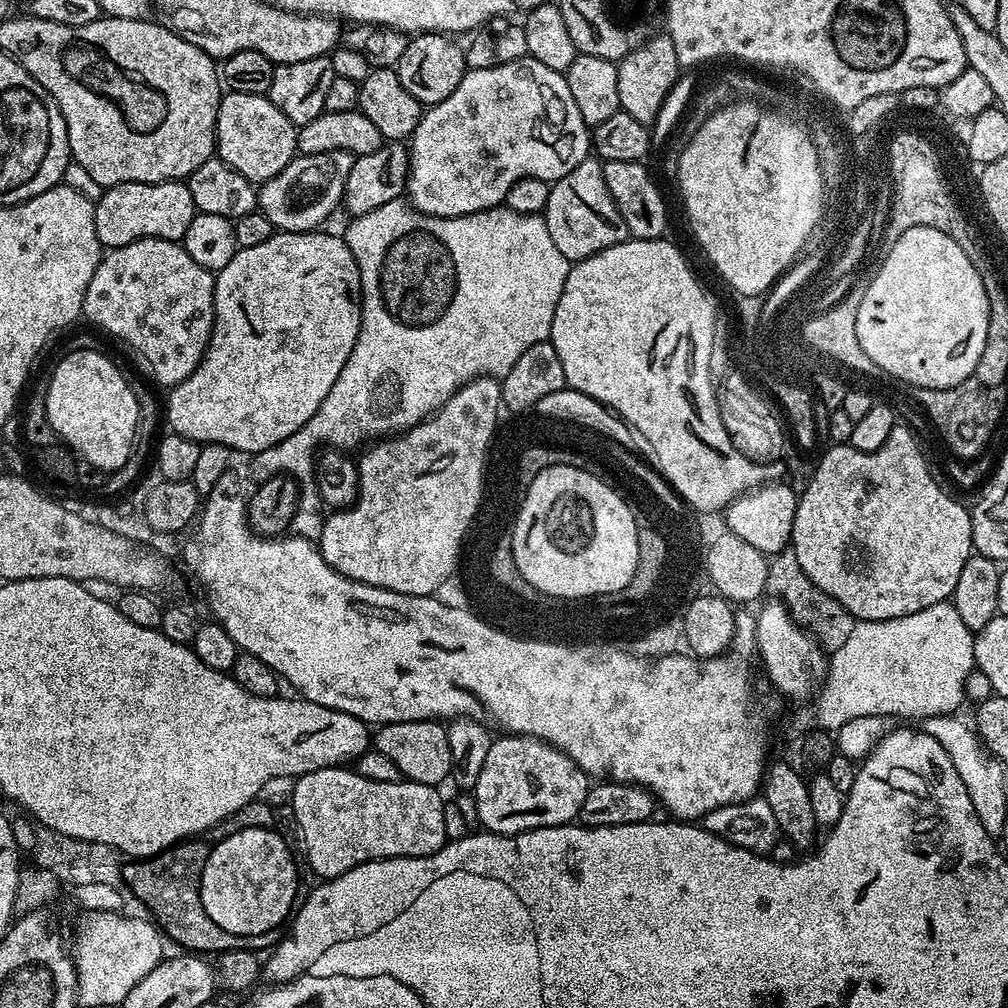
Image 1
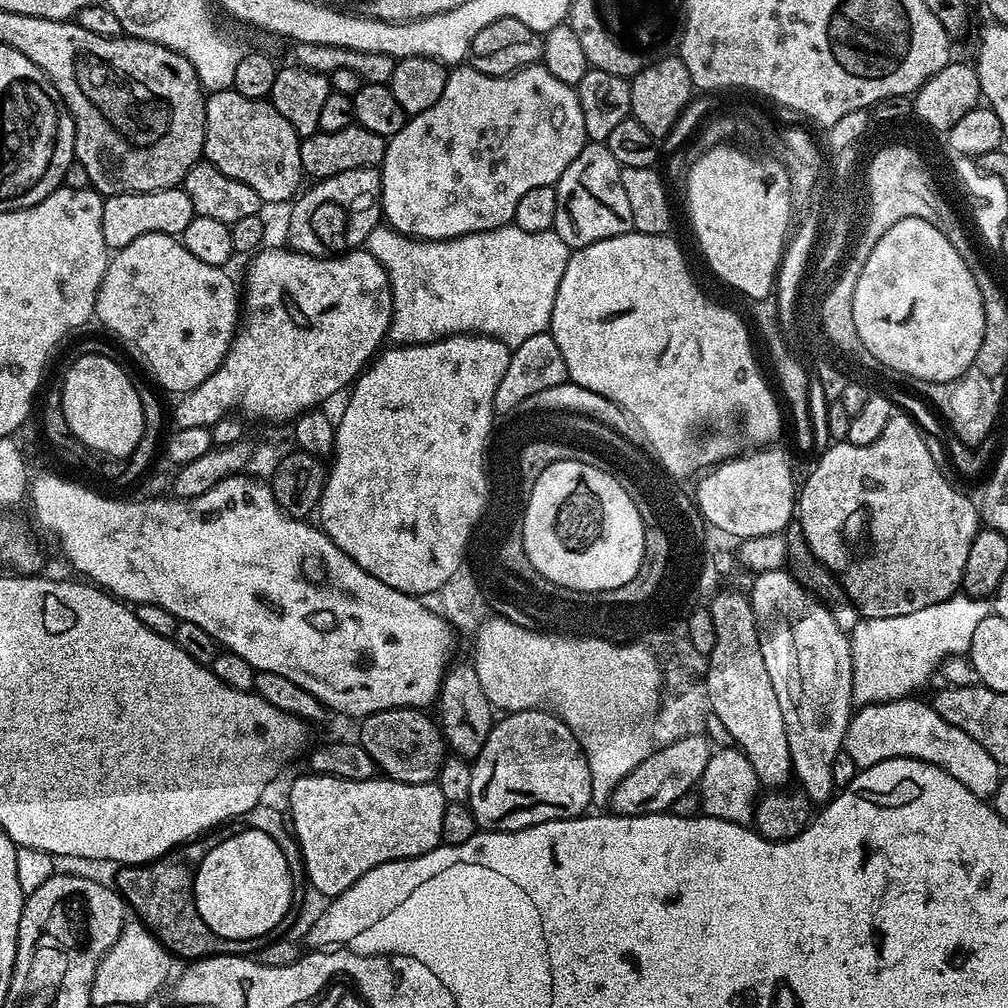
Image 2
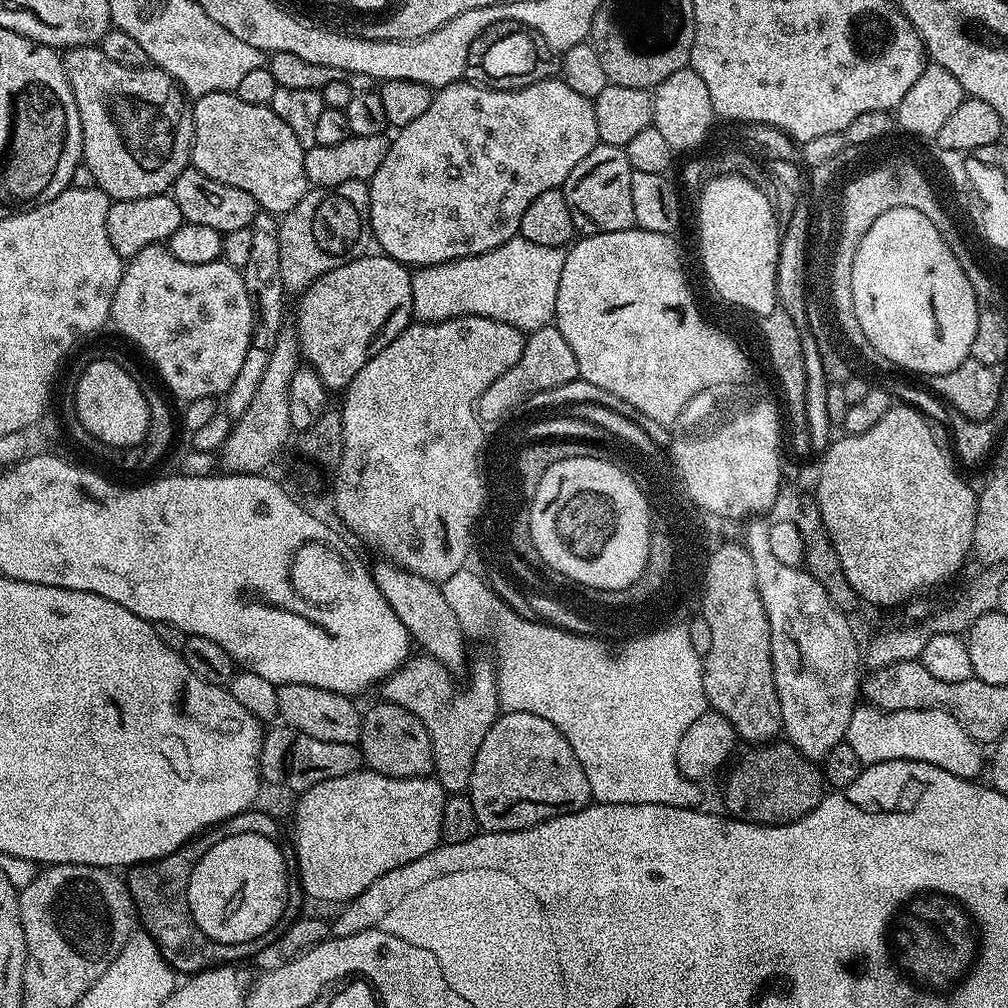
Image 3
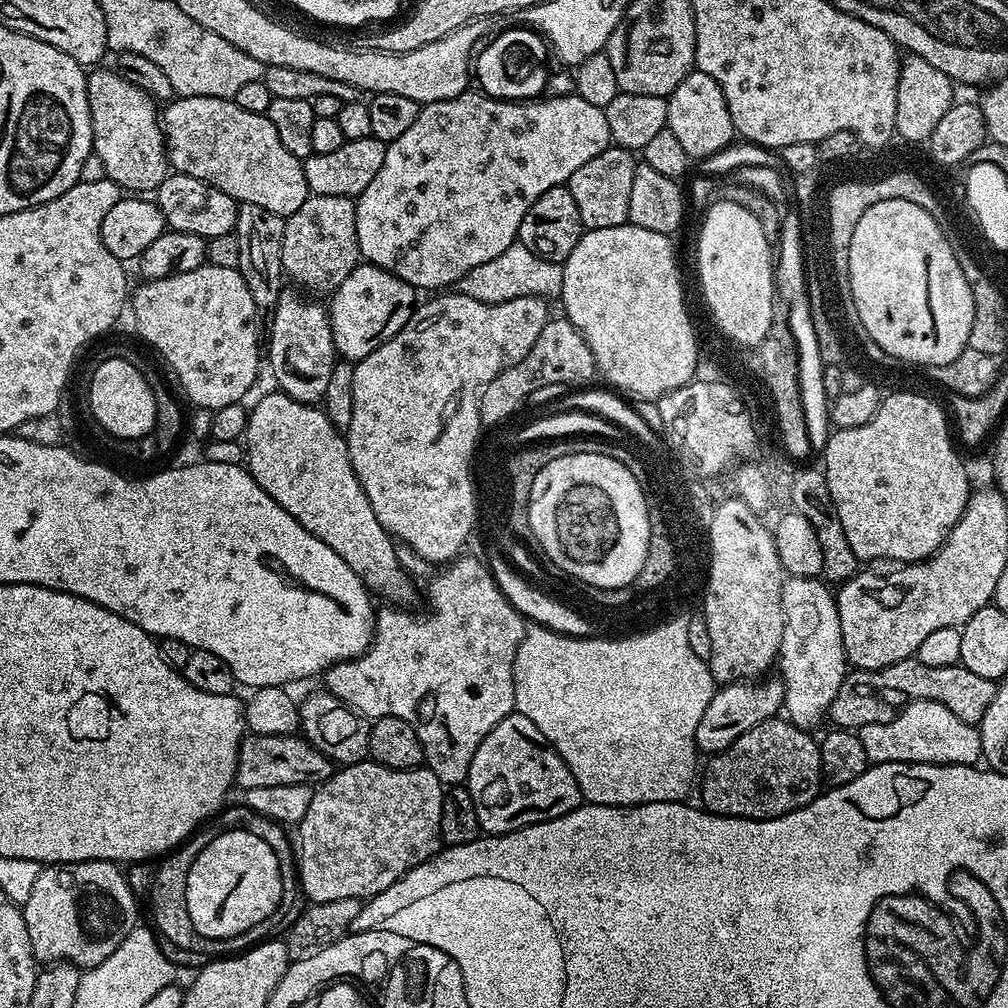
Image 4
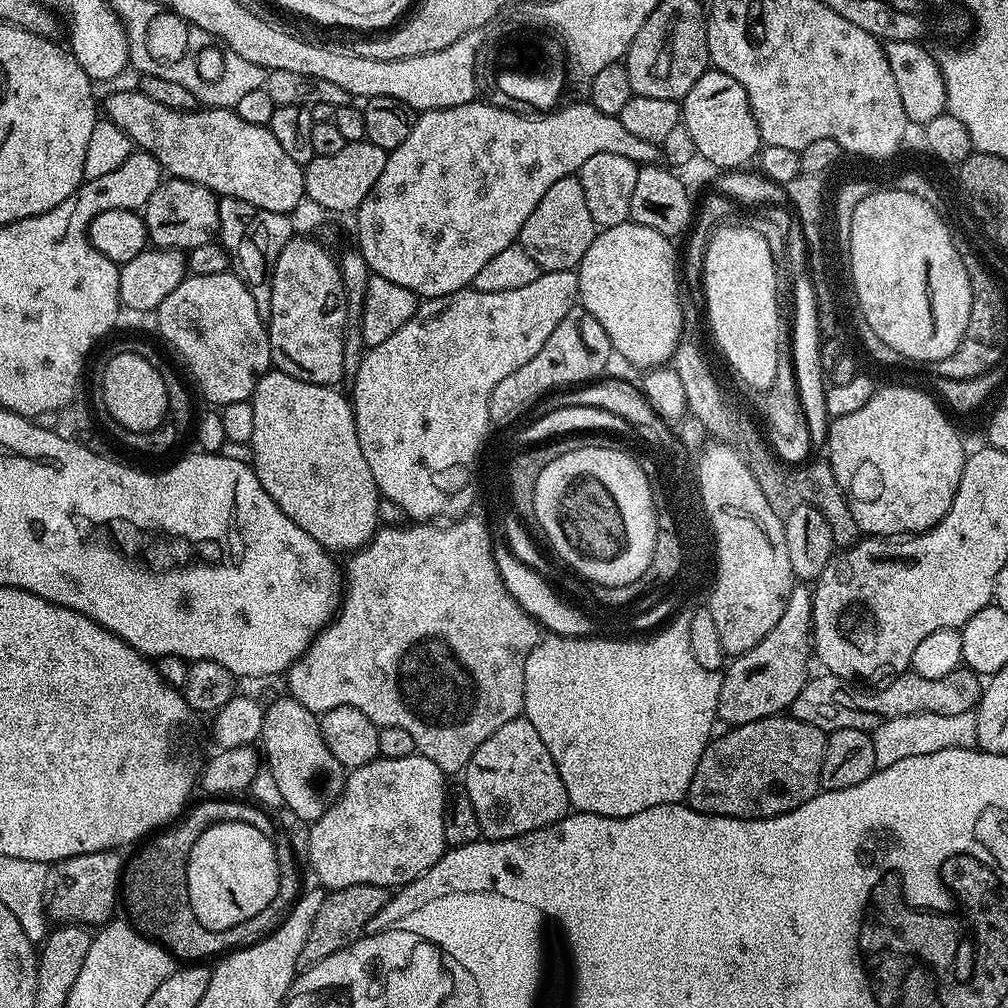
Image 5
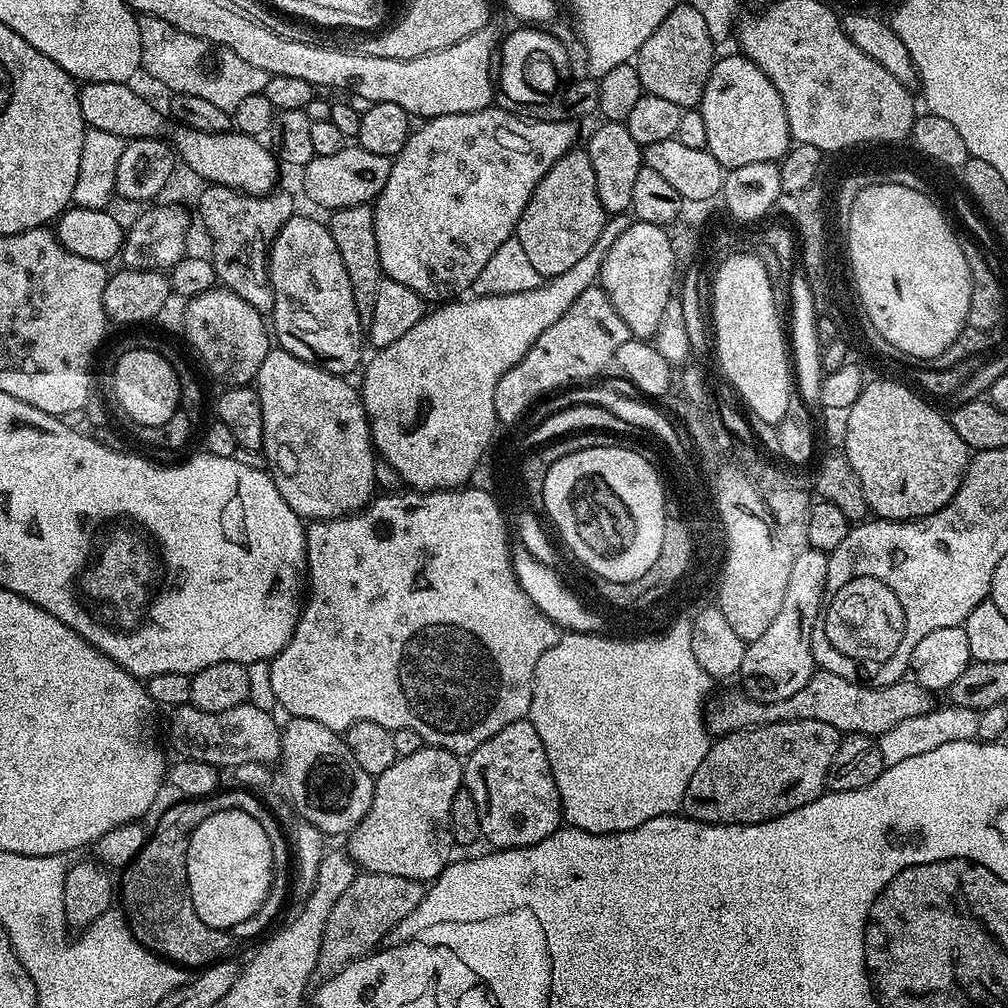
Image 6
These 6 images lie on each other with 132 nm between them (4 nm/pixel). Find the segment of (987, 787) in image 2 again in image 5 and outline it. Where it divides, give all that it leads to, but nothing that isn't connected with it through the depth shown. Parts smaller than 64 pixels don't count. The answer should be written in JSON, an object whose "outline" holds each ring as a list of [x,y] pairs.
{"outline":[[[975,711],[966,714],[906,714],[884,720],[871,733],[877,769],[894,766],[902,758],[918,758],[918,754],[934,754],[934,750],[974,748],[978,745],[978,718]]]}

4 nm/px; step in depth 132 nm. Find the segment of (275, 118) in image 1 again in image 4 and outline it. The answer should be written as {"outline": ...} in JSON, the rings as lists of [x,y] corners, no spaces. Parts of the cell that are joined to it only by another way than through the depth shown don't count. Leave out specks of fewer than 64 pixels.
{"outline":[[[182,96],[173,99],[163,109],[162,127],[168,146],[168,163],[176,172],[198,178],[211,188],[230,194],[230,198],[240,204],[262,206],[262,210],[287,218],[309,198],[304,165],[297,156],[290,154],[290,150],[286,150],[286,146],[282,146],[278,130],[274,130],[274,122],[270,122],[267,114],[250,114],[250,110],[242,110],[235,99]]]}

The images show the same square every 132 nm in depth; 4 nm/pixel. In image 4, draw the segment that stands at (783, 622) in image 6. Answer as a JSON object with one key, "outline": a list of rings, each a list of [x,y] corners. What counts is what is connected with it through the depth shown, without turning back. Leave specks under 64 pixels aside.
{"outline":[[[760,678],[755,682],[717,687],[714,698],[710,698],[710,706],[706,706],[706,714],[702,714],[702,722],[698,722],[696,746],[701,753],[715,754],[726,751],[735,740],[742,738],[742,734],[746,734],[746,730],[758,726],[758,722],[773,719],[781,711],[784,682],[780,678],[768,679]]]}

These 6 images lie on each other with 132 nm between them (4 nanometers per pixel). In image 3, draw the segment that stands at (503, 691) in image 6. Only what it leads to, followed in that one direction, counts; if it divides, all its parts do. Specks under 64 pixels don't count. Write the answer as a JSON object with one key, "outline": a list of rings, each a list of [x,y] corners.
{"outline":[[[427,654],[419,655],[405,660],[383,681],[383,699],[387,703],[410,710],[410,714],[414,714],[414,718],[418,718],[418,722],[426,726],[426,734],[430,734],[434,750],[432,766],[435,779],[440,781],[445,793],[460,794],[467,789],[472,777],[482,738],[486,738],[490,726],[502,712],[496,685],[496,670],[491,659],[476,660],[472,664],[468,684],[459,688],[452,681],[453,673],[449,669]]]}

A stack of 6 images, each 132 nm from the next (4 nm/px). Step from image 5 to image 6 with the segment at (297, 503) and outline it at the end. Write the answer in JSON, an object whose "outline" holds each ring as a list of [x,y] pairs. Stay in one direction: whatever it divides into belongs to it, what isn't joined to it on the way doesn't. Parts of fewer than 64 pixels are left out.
{"outline":[[[279,346],[269,347],[266,358],[262,361],[262,366],[258,370],[254,381],[254,387],[260,393],[260,405],[262,406],[262,426],[264,427],[264,447],[262,455],[268,459],[267,467],[270,469],[272,481],[278,486],[278,494],[286,498],[286,506],[294,510],[301,520],[305,522],[315,522],[318,520],[339,520],[341,516],[351,516],[354,512],[359,512],[373,499],[376,488],[376,464],[378,456],[374,451],[372,442],[372,431],[368,425],[368,416],[364,413],[364,401],[361,393],[356,392],[348,385],[349,381],[342,376],[335,376],[326,370],[322,370],[317,364],[302,362],[302,358],[294,358],[285,348]]]}

